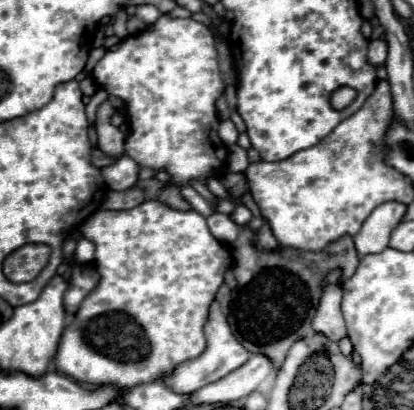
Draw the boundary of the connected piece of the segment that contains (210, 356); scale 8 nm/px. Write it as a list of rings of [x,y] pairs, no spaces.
[[[213,302],[213,306],[211,306],[209,322],[205,326],[205,336],[207,336],[207,348],[205,348],[205,352],[201,356],[197,356],[195,360],[187,360],[187,362],[179,364],[163,380],[169,388],[173,388],[179,394],[191,394],[191,392],[195,392],[195,390],[199,390],[199,388],[203,388],[203,386],[207,386],[211,382],[221,380],[229,372],[233,372],[239,366],[243,366],[245,360],[249,358],[249,352],[237,342],[237,338],[233,338],[233,332],[231,332],[231,328],[227,324],[227,318],[223,316],[223,312],[221,312],[221,308],[219,308],[217,302]]]

